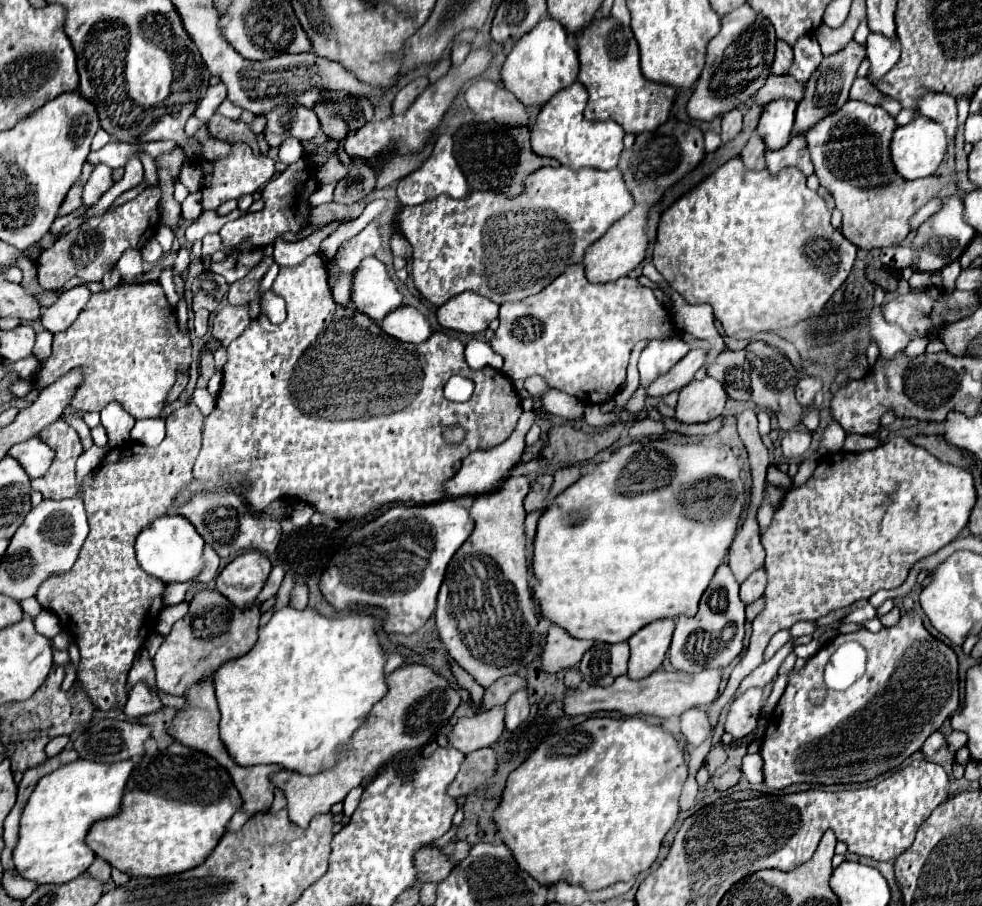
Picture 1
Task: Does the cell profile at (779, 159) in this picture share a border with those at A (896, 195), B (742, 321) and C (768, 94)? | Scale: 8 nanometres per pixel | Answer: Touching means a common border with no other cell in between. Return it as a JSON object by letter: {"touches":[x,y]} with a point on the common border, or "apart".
{"A":{"touches":[809,154]},"B":{"touches":[785,168]},"C":"apart"}

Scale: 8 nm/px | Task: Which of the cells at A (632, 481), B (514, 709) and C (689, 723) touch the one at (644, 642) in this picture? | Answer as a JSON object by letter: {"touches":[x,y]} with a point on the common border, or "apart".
{"A":{"touches":[648,624]},"B":"apart","C":"apart"}

